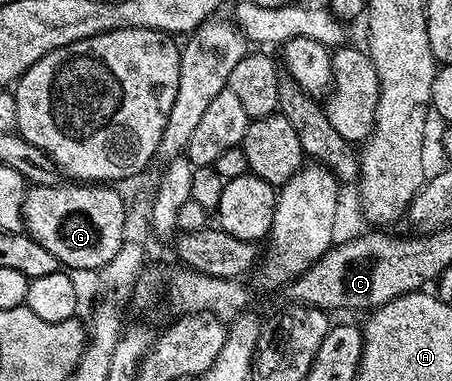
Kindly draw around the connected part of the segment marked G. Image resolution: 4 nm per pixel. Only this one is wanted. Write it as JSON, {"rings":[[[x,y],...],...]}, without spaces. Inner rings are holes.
{"rings":[[[61,183],[59,185],[33,185],[25,192],[24,195],[24,229],[28,236],[34,238],[38,243],[42,243],[42,247],[46,247],[46,251],[51,251],[54,259],[60,261],[61,266],[67,267],[69,270],[76,269],[96,269],[103,270],[106,263],[110,263],[110,259],[114,259],[114,255],[118,255],[118,251],[124,242],[122,235],[122,227],[126,219],[126,197],[119,193],[119,188],[113,187],[108,183]]]}

